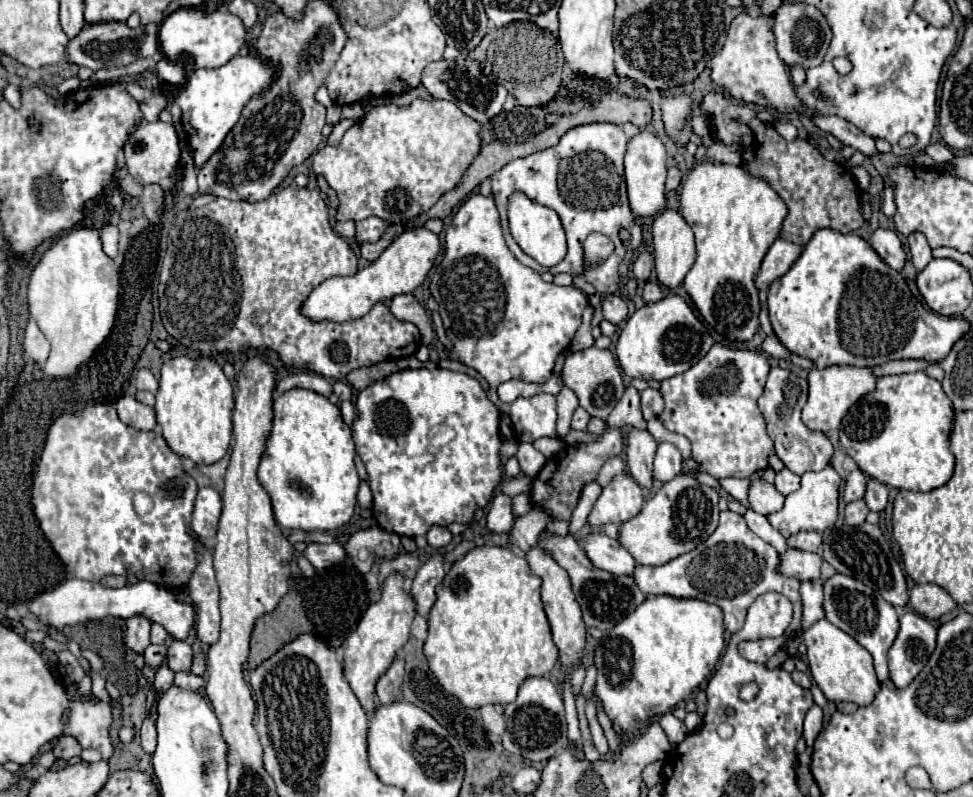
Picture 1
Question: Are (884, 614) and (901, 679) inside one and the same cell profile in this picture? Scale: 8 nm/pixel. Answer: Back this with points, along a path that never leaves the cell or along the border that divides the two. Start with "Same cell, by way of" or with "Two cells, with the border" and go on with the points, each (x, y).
Two cells, with the border (889, 669), (887, 657), (888, 652), (890, 651), (890, 648), (892, 647), (892, 644), (894, 643), (896, 636), (898, 635), (899, 614)

